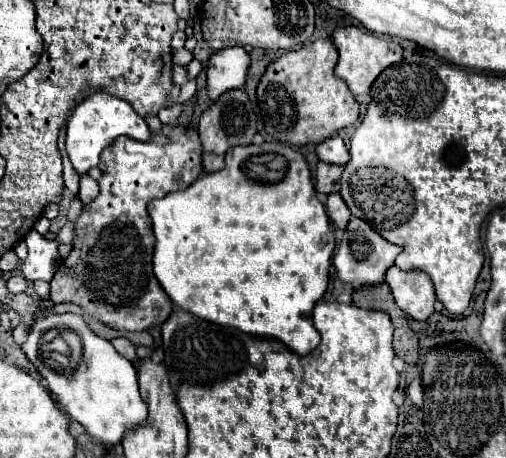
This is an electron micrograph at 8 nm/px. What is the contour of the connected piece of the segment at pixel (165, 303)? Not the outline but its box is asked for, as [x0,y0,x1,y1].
[50,126,202,332]

